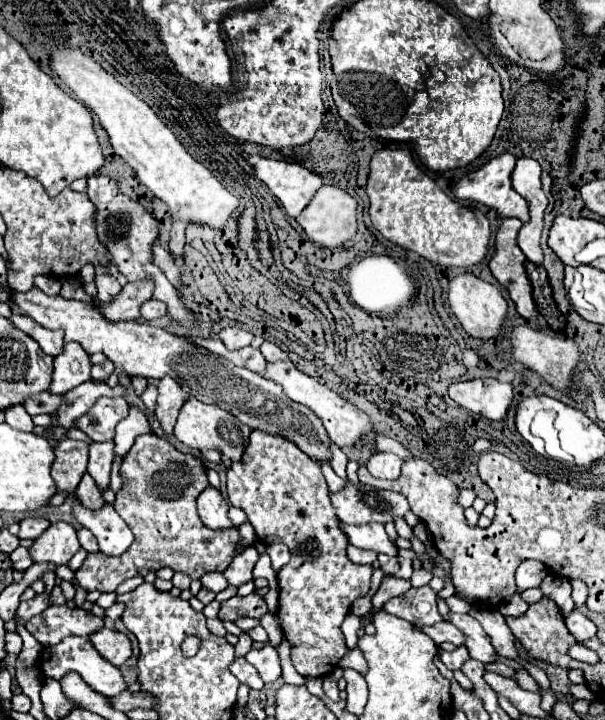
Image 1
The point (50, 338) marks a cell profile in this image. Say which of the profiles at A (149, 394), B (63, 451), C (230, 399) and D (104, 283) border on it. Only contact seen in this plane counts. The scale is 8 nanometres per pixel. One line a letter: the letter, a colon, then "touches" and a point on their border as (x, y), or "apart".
A: apart
B: apart
C: touches (43, 325)
D: apart

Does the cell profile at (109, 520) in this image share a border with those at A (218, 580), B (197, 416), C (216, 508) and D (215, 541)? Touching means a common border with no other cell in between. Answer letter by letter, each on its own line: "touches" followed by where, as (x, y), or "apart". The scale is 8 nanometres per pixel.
A: apart
B: apart
C: apart
D: touches (130, 530)

